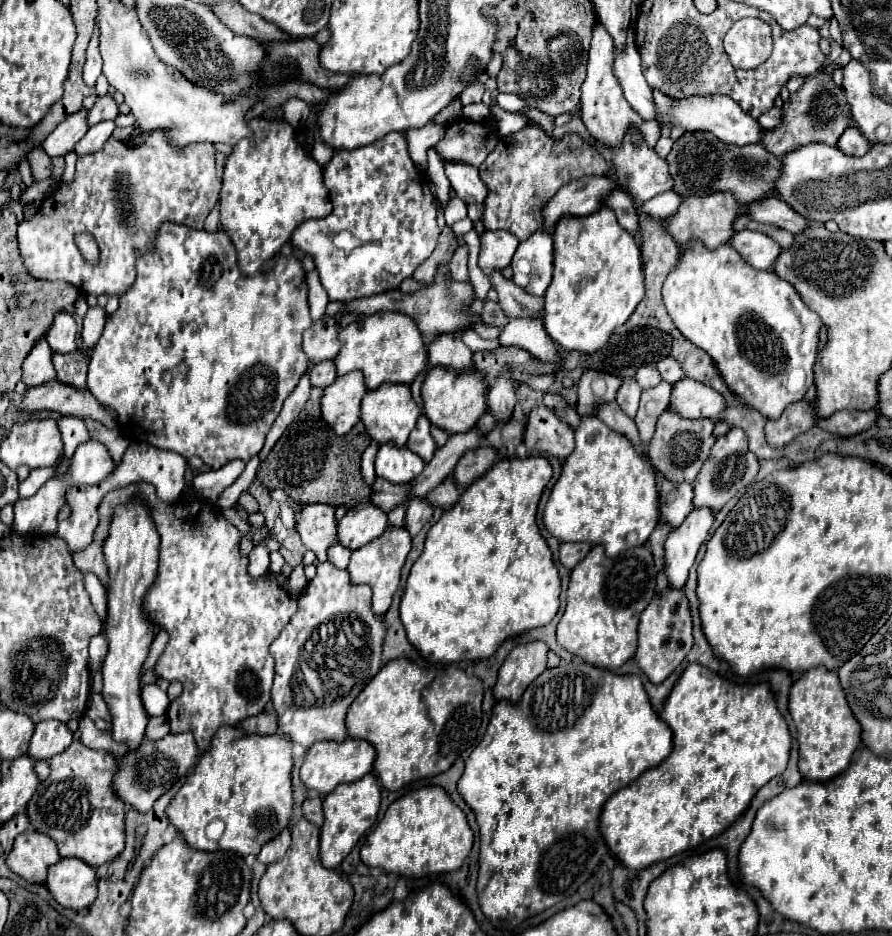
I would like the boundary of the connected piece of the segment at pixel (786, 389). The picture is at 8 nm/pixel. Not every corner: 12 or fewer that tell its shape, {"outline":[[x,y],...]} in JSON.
{"outline":[[736,249],[680,253],[680,333],[766,419],[814,385],[822,319]]}

